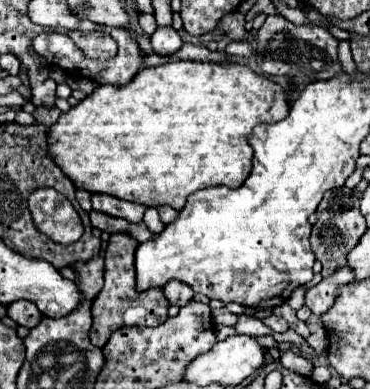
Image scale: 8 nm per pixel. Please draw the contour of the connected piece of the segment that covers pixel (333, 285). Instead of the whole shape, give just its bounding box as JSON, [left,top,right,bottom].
[305,267,353,315]

